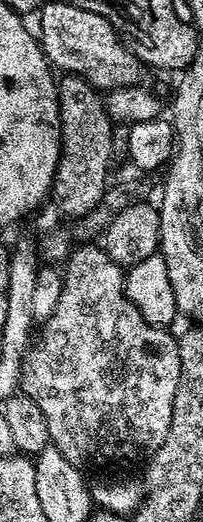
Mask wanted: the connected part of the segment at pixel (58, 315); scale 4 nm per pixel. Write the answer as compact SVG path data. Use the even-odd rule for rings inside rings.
M96 243L83 244L68 255L66 264L62 269L63 285L61 297L54 307L53 313L39 326L38 336L34 344L24 354L24 365L20 368L20 384L23 392L31 397L32 402L46 415L48 440L55 445L66 460L79 467L86 465L120 465L123 461L140 461L152 456L156 449L166 439L166 431L170 431L170 415L174 407L174 395L178 391L180 378L180 360L178 359L177 338L169 333L167 328L151 325L142 319L138 307L124 294L125 270L113 261Z

